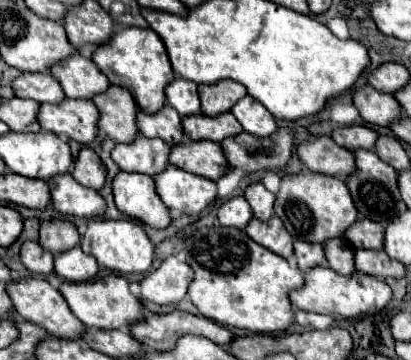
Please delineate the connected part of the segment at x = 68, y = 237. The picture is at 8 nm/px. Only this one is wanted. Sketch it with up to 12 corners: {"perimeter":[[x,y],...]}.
{"perimeter":[[73,222],[41,226],[39,244],[53,256],[79,244]]}

